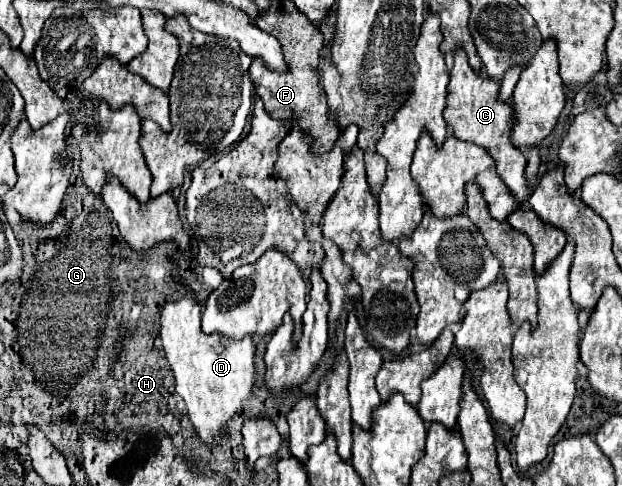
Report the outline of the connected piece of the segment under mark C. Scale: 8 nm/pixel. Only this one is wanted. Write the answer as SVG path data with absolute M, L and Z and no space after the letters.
M457 49L457 53L453 53L449 97L447 97L447 107L443 111L443 117L457 139L477 143L491 153L491 157L497 161L499 177L505 181L505 185L511 189L517 201L525 205L529 199L529 189L525 181L525 155L509 141L509 121L513 121L511 117L513 101L499 99L499 85L501 81L493 81L493 77L473 71L473 67L467 63L465 51Z

